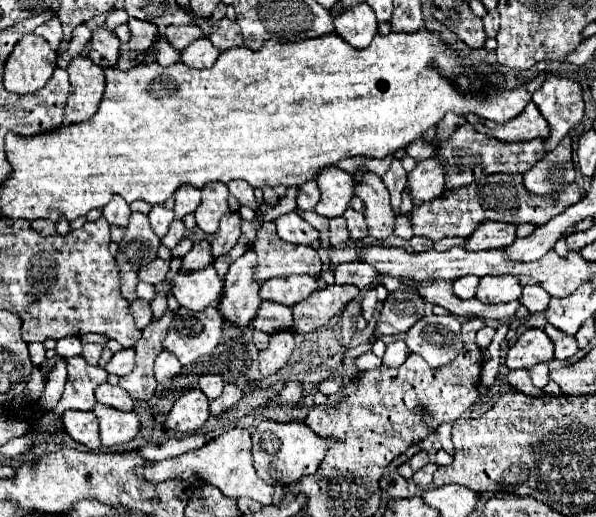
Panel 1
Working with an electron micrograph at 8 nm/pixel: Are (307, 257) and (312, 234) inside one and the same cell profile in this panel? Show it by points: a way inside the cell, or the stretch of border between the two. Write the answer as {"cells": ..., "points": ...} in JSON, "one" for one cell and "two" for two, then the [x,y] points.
{"cells":"two","points":[[275,221],[275,228],[277,228],[278,235],[284,241],[287,241],[288,243],[295,243],[298,245],[302,244],[310,246]]}

